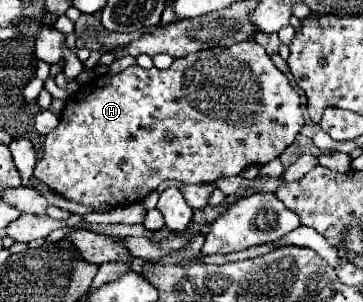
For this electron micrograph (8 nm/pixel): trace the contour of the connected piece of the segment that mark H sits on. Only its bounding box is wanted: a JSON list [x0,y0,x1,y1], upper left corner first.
[34,40,304,208]

